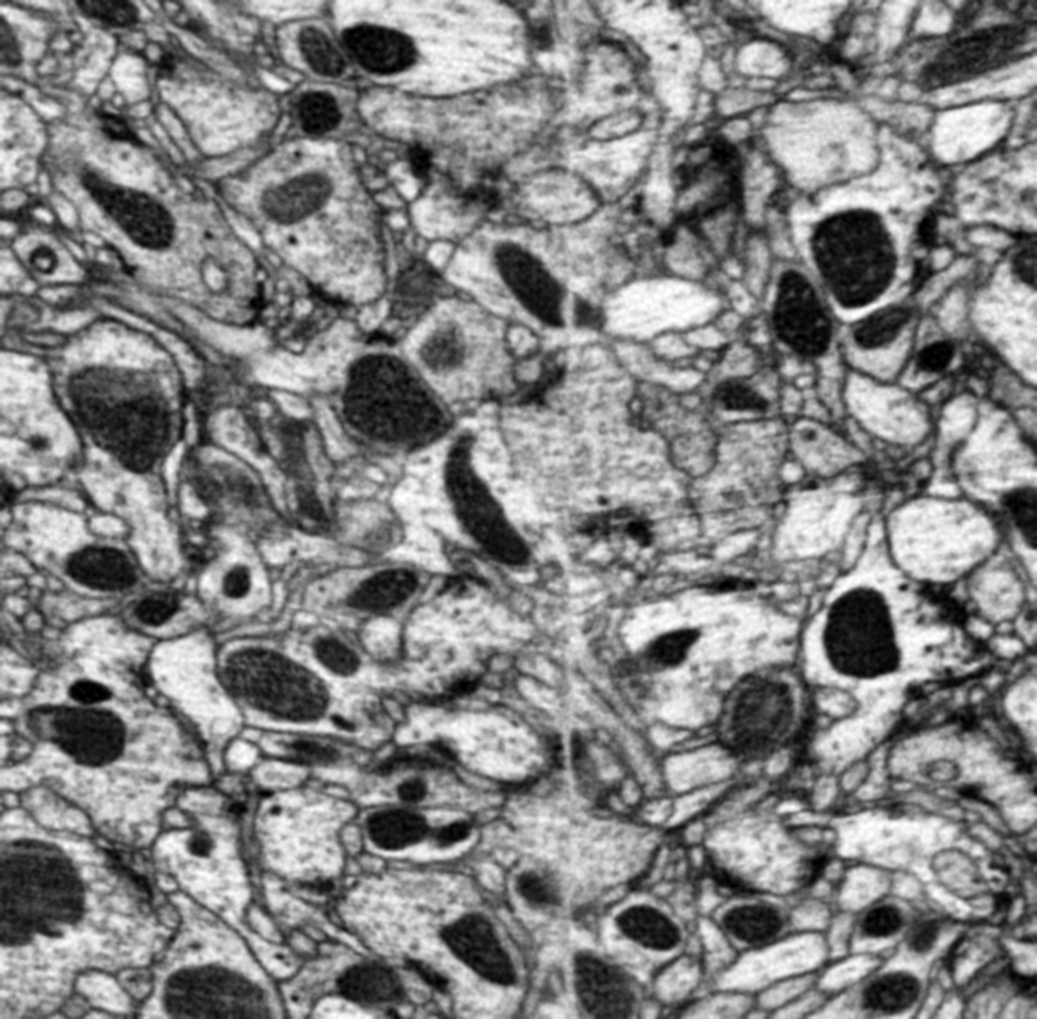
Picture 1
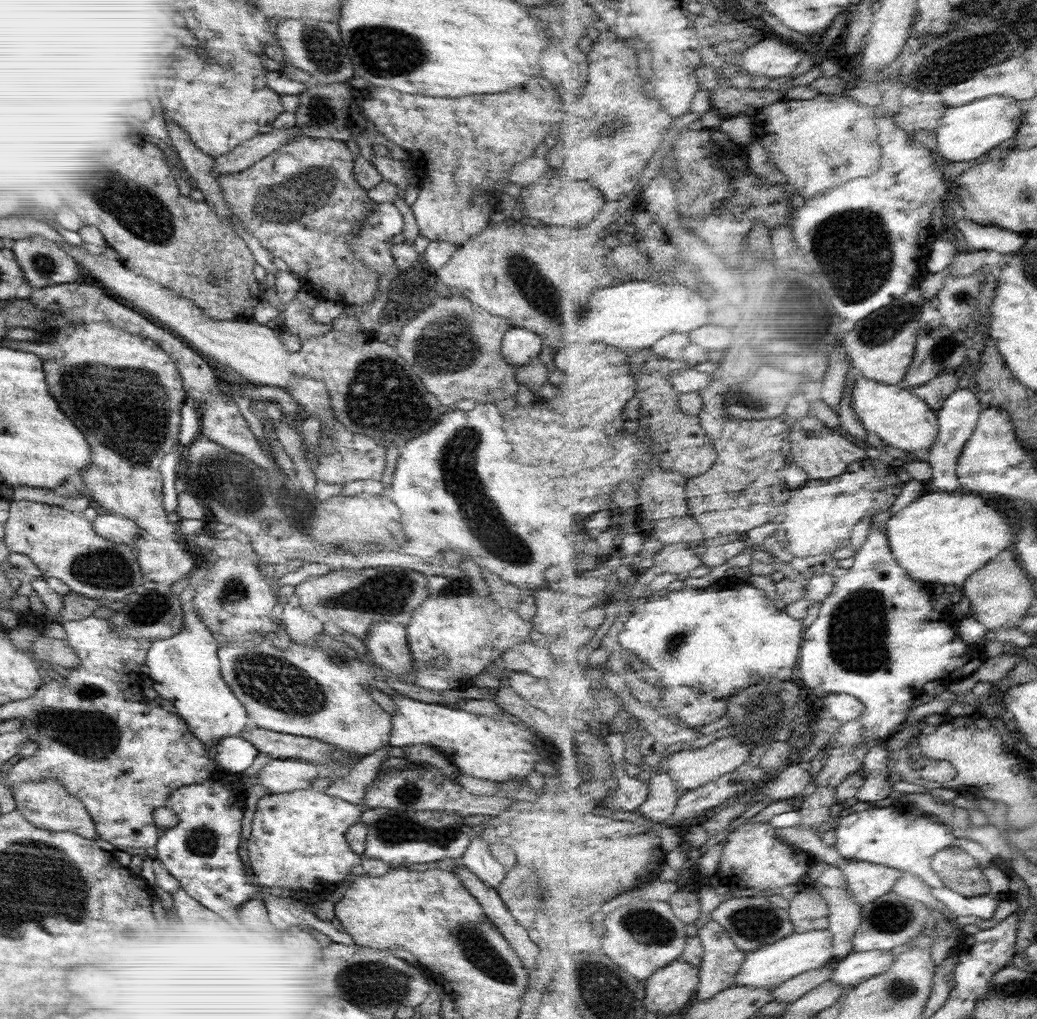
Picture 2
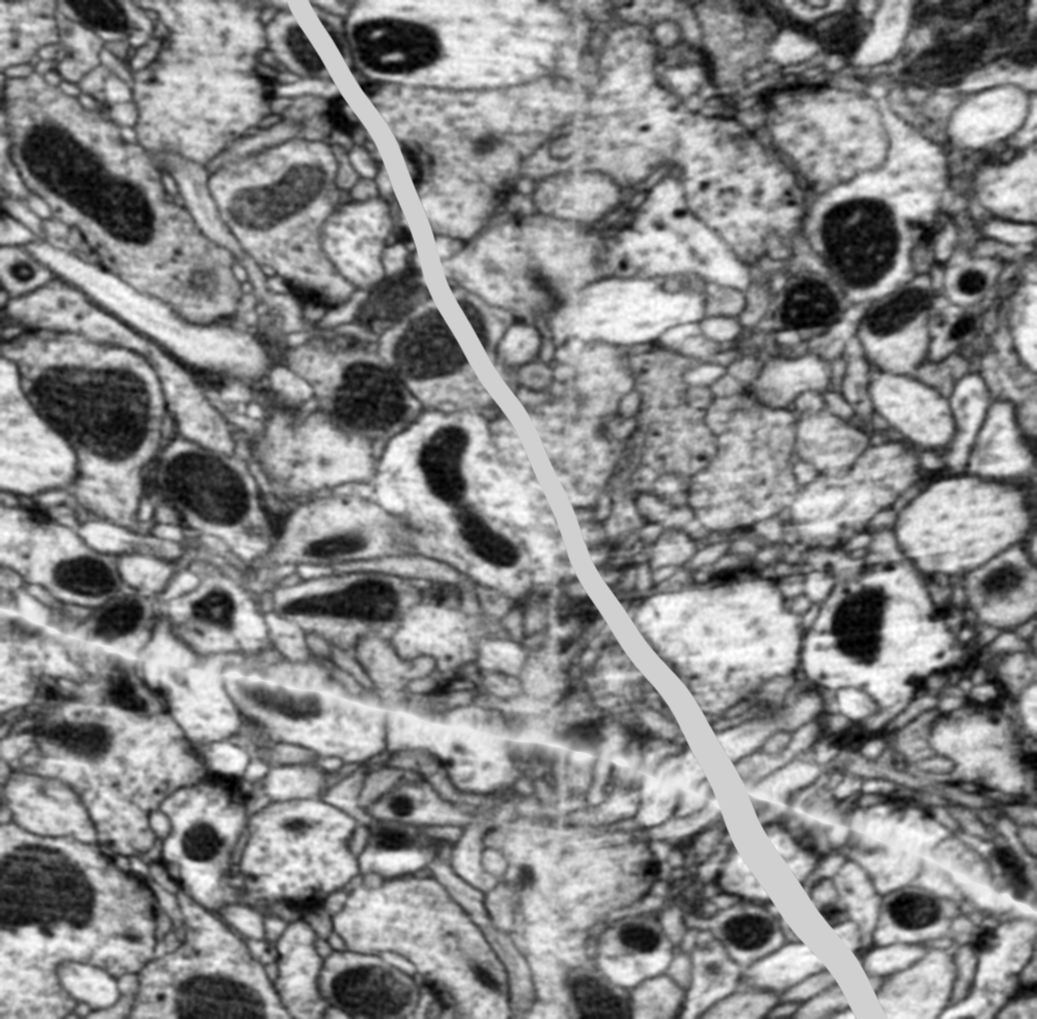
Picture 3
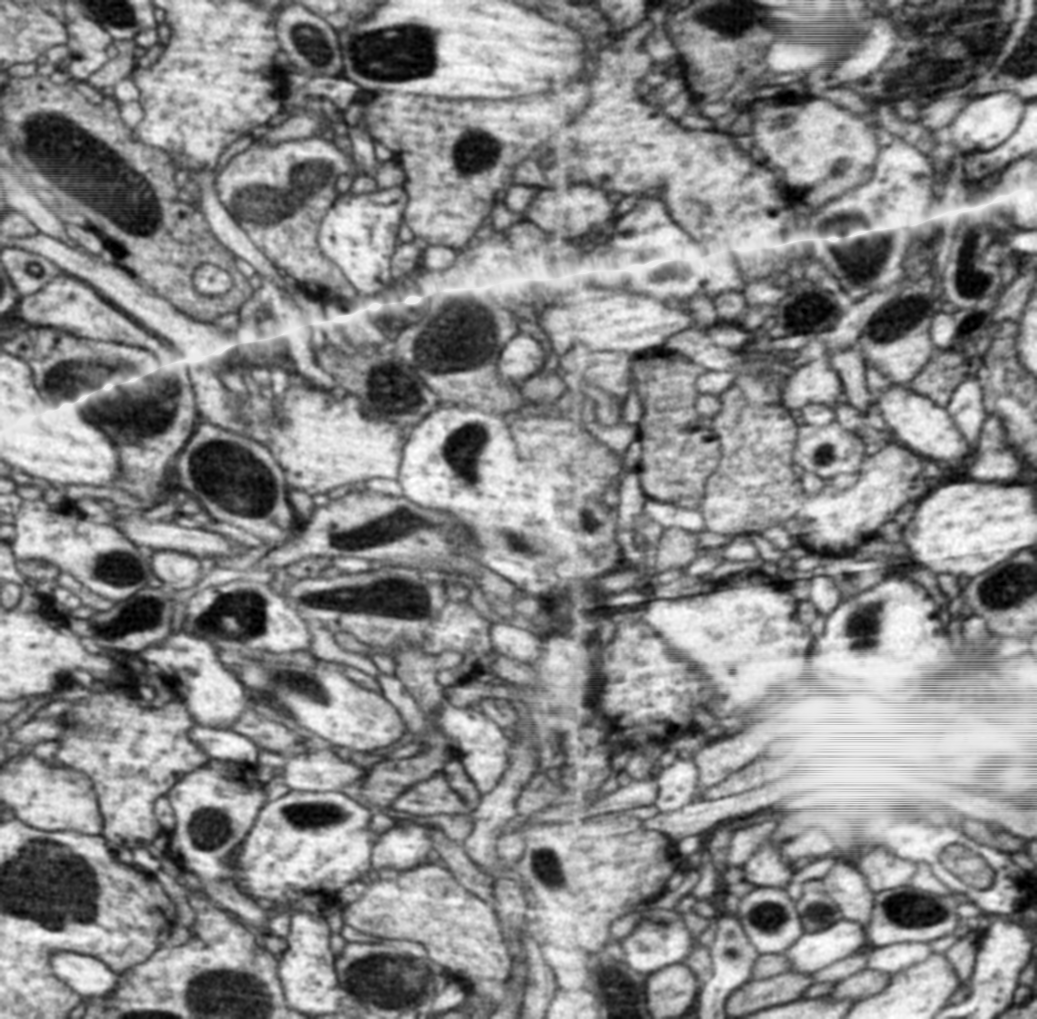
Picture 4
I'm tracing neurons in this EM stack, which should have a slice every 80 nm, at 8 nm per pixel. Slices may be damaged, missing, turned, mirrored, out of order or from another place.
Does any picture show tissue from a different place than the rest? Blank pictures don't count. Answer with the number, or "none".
none

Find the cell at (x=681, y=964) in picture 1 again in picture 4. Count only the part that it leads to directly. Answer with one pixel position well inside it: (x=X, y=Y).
(x=672, y=992)

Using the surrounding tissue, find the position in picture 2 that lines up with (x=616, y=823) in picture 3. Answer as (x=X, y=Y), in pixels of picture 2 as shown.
(x=625, y=813)

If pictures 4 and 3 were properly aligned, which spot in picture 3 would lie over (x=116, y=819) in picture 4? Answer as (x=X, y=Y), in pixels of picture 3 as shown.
(x=108, y=826)

